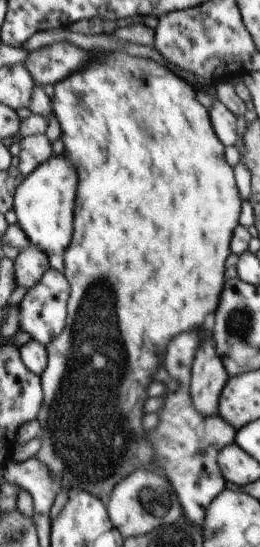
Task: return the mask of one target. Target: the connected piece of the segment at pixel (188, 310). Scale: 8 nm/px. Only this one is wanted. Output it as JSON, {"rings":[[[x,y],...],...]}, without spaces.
{"rings":[[[113,51],[112,54],[90,62],[84,70],[67,76],[55,84],[55,93],[51,99],[51,109],[62,126],[61,138],[66,144],[66,156],[78,170],[78,196],[74,210],[74,238],[65,248],[63,255],[63,275],[70,285],[70,296],[67,302],[67,319],[62,332],[54,337],[47,348],[47,367],[41,374],[43,403],[36,419],[41,429],[37,434],[41,447],[35,457],[47,466],[50,472],[64,478],[62,488],[70,488],[70,493],[82,490],[102,501],[108,500],[113,488],[122,482],[131,472],[138,469],[154,470],[154,448],[146,440],[146,430],[142,426],[144,402],[148,398],[148,386],[152,372],[164,358],[168,342],[182,332],[192,332],[200,328],[208,314],[218,308],[220,292],[225,283],[225,262],[230,256],[230,243],[234,229],[239,225],[243,198],[240,196],[234,169],[224,158],[225,146],[216,136],[211,125],[208,109],[196,100],[197,86],[188,84],[164,64],[152,59],[130,56]]]}

